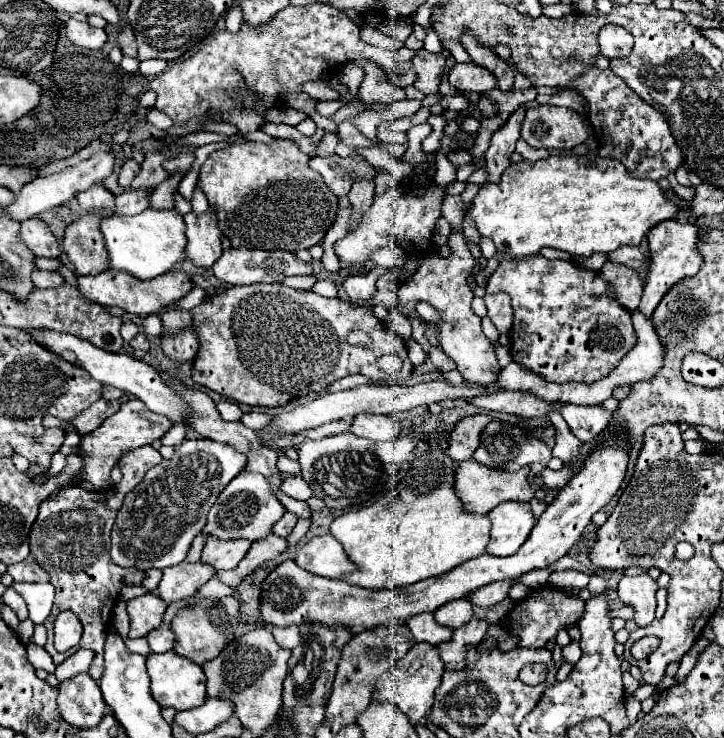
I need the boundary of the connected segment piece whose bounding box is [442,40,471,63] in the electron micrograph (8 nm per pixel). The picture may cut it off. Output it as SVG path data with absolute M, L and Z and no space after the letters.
M445 40L442 42L442 45L452 53L457 63L466 63L468 61L470 62L471 59L469 54L459 43L456 42L455 44L454 41Z

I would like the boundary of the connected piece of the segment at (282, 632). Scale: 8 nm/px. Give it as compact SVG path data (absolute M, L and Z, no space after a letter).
M288 626L288 628L272 628L272 634L278 642L278 646L282 648L288 648L288 650L294 650L300 642L302 642L302 636L298 632L298 626Z

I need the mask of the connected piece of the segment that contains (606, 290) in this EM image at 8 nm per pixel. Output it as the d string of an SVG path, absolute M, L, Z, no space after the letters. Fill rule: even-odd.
M544 256L502 260L496 272L490 276L486 292L506 292L512 298L514 326L508 334L508 350L512 360L536 372L546 382L594 384L602 376L608 376L626 356L626 352L630 352L630 348L636 344L636 332L630 314L616 300L614 288L600 276L600 272L582 270L570 260L548 260Z

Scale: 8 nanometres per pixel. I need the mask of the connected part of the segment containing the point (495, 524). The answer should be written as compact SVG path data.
M502 502L488 514L492 522L486 554L512 556L524 544L536 524L528 502Z

